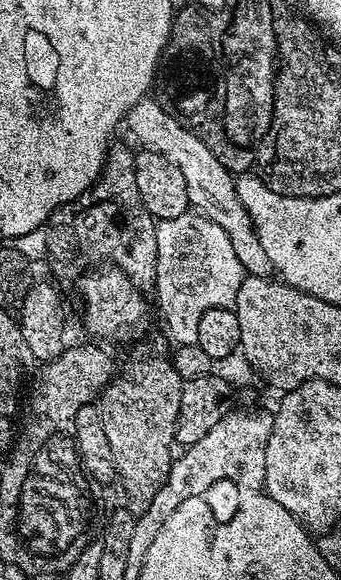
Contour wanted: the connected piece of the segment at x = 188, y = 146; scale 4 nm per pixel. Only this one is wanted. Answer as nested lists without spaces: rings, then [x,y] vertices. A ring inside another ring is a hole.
[[[142,99],[135,102],[127,118],[128,125],[134,139],[139,143],[138,146],[171,159],[171,163],[179,167],[179,172],[187,182],[190,206],[197,213],[223,227],[223,231],[227,233],[232,246],[235,247],[236,258],[239,259],[246,274],[250,277],[268,278],[271,266],[267,253],[263,251],[263,243],[259,243],[257,238],[257,228],[253,226],[248,211],[234,193],[229,178],[222,173],[221,166],[213,160],[209,152],[206,152],[204,145],[198,144],[198,137],[187,126],[172,117],[156,99]]]

